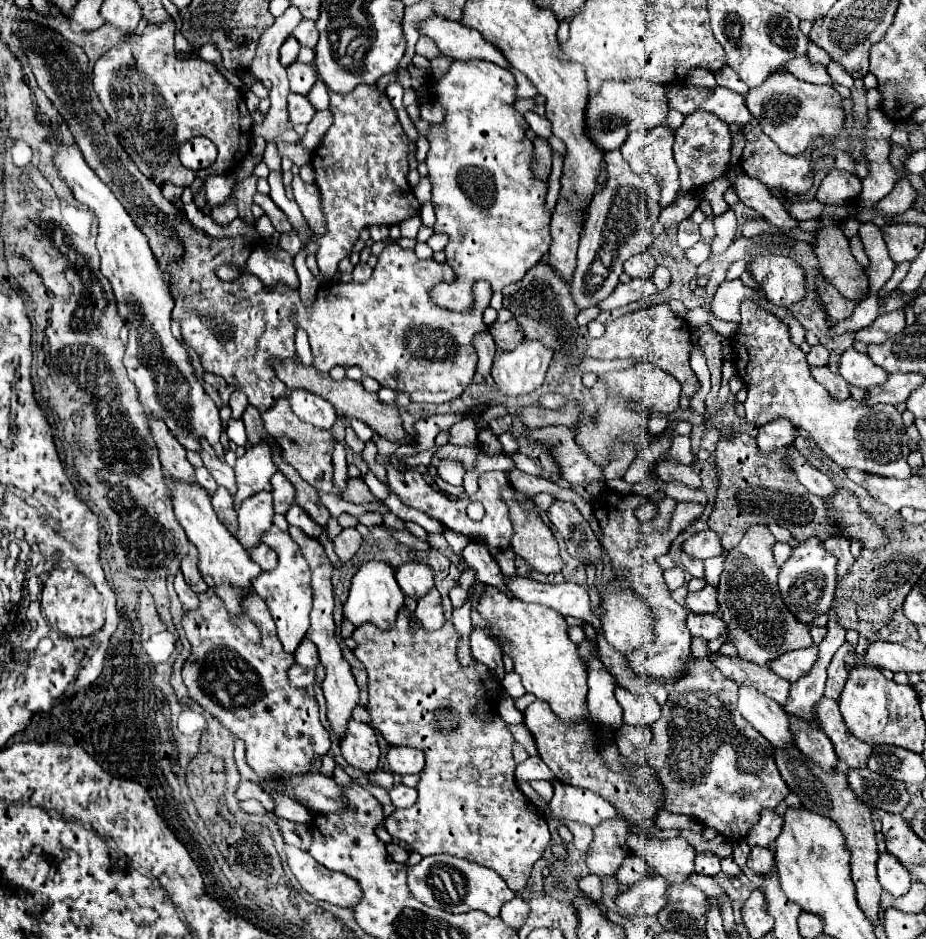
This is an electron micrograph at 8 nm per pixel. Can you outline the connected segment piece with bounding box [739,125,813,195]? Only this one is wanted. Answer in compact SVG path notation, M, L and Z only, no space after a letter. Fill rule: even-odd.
M745 125L741 127L741 133L745 137L745 147L743 147L743 155L739 159L739 165L743 167L743 171L753 177L763 181L769 191L777 193L777 191L787 191L787 193L795 193L795 195L803 195L809 191L809 187L813 185L813 173L811 173L811 153L801 153L801 155L787 155L781 153L781 149L757 127L753 125Z

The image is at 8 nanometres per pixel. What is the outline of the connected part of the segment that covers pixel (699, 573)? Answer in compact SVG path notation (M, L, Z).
M681 553L681 563L683 563L683 569L691 575L691 577L697 577L697 579L705 579L705 571L703 571L703 561L701 559L695 559L687 553Z

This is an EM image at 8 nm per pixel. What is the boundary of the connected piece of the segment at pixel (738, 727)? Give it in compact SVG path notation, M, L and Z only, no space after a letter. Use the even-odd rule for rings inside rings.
M691 657L683 675L669 685L669 699L661 707L661 717L651 725L653 739L647 745L647 761L665 785L665 809L697 817L705 827L715 827L729 841L747 837L749 829L759 821L761 811L775 809L789 793L775 765L773 745L737 711L737 691L737 683L727 679L709 657Z

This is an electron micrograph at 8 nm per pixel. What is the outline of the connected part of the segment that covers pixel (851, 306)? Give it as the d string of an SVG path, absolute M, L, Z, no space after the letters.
M823 275L817 277L817 283L821 283L819 291L823 295L823 305L825 309L829 311L829 321L831 323L837 323L837 321L843 321L847 317L853 315L855 307L857 307L857 301L851 301L847 297L843 297L831 283L827 283L823 279Z

